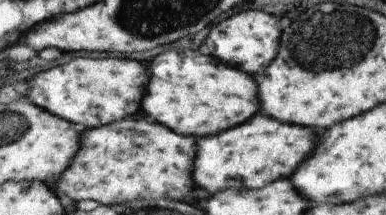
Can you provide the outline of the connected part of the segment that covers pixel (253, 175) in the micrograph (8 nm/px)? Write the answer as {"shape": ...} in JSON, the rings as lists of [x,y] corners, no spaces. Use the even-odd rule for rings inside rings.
{"shape":[[[257,115],[247,123],[225,133],[197,139],[197,157],[193,165],[193,181],[215,193],[221,189],[259,189],[277,179],[290,178],[295,169],[313,153],[317,141],[315,131]]]}

